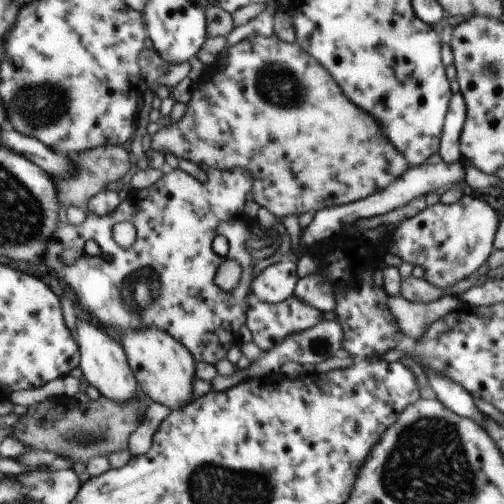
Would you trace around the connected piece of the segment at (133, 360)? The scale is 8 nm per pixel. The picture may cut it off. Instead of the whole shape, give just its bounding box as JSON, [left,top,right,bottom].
[120,327,197,410]

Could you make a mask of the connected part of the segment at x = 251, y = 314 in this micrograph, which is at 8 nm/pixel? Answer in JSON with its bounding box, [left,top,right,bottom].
[245,296,323,352]

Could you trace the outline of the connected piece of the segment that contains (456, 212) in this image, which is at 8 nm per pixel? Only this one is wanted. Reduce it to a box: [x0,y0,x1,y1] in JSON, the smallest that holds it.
[385,194,500,289]

